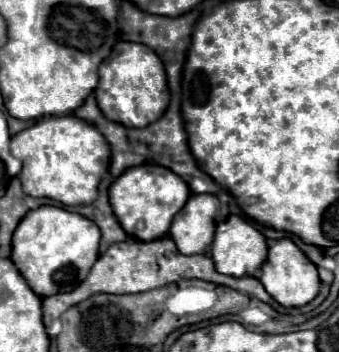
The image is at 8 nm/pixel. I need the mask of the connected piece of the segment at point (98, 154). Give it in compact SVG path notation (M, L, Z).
M74 114L36 120L31 128L25 128L11 138L11 154L23 162L19 178L25 194L49 198L65 206L93 204L101 176L111 162L111 150L103 134Z

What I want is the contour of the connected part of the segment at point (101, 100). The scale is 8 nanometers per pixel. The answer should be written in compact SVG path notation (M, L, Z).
M117 42L113 54L99 66L99 86L95 90L95 98L107 120L119 122L125 128L149 126L169 104L167 76L161 58L143 44Z

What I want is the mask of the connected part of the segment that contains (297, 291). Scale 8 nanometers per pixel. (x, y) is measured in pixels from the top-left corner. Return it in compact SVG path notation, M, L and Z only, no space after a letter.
M281 238L281 240L271 242L269 256L259 270L259 280L263 282L265 290L285 308L309 304L319 294L319 288L321 288L315 264L289 238Z

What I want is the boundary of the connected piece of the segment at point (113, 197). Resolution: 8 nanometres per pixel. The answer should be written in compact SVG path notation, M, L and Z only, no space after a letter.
M153 162L129 168L109 188L109 200L119 224L129 236L145 242L167 236L173 216L183 208L183 202L187 202L189 194L189 186L183 182L183 178L179 178L173 170Z

